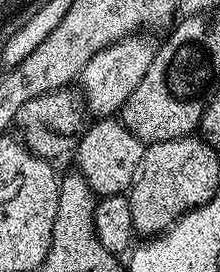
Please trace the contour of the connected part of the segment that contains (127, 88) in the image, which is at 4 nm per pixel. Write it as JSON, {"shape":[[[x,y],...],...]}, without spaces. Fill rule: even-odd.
{"shape":[[[133,33],[129,37],[111,43],[111,47],[103,47],[103,51],[99,51],[99,55],[91,55],[91,63],[87,63],[87,67],[83,67],[79,81],[80,84],[85,84],[83,100],[86,110],[94,118],[100,119],[120,114],[127,99],[131,99],[131,95],[135,95],[135,87],[139,87],[139,83],[143,83],[143,79],[147,75],[147,67],[151,67],[153,56],[158,51],[155,41],[153,45],[153,41],[149,37],[152,36]]]}

